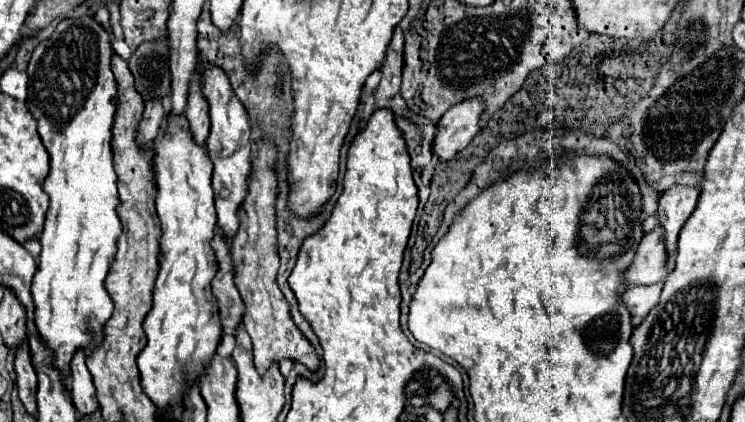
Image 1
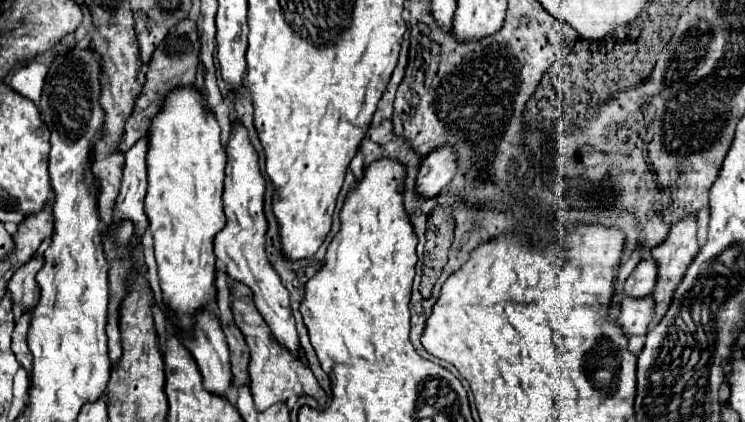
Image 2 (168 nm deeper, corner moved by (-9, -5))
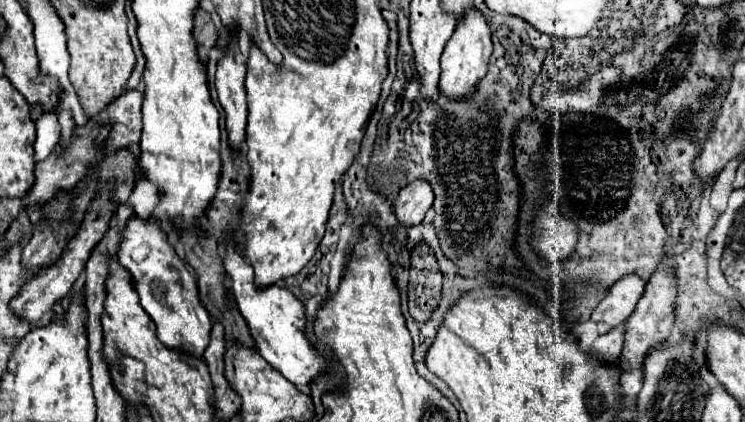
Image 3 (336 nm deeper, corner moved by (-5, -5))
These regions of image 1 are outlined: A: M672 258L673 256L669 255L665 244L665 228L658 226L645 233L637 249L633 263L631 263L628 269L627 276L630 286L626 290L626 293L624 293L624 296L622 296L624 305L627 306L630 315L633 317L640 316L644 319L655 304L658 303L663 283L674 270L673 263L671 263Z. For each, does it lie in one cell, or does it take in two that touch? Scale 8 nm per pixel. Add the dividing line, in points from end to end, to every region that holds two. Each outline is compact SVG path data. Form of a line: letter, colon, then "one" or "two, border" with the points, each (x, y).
A: two, border (662, 283), (646, 284), (630, 285)

